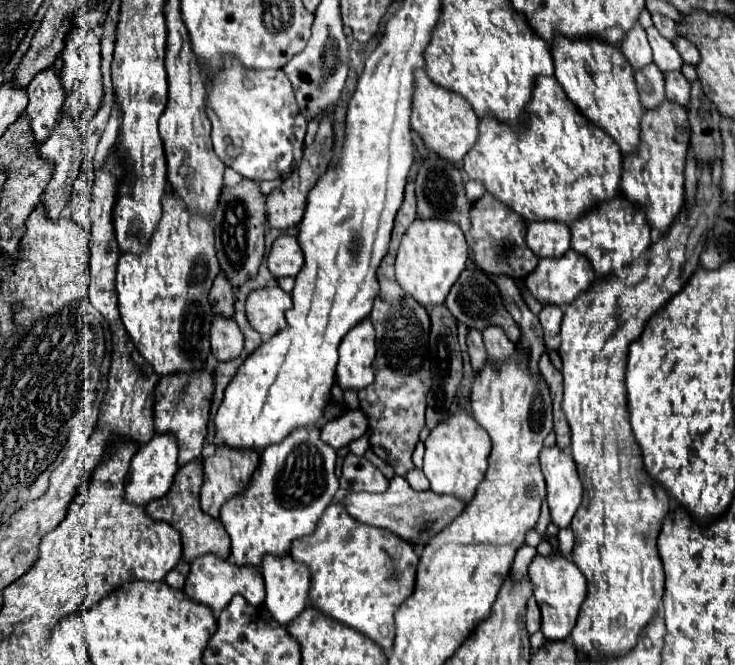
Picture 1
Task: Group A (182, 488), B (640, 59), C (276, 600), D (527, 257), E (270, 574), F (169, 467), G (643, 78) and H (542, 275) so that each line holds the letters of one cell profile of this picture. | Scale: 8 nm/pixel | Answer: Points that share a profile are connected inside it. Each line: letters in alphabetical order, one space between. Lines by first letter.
A
B
C E
D
F
G
H

